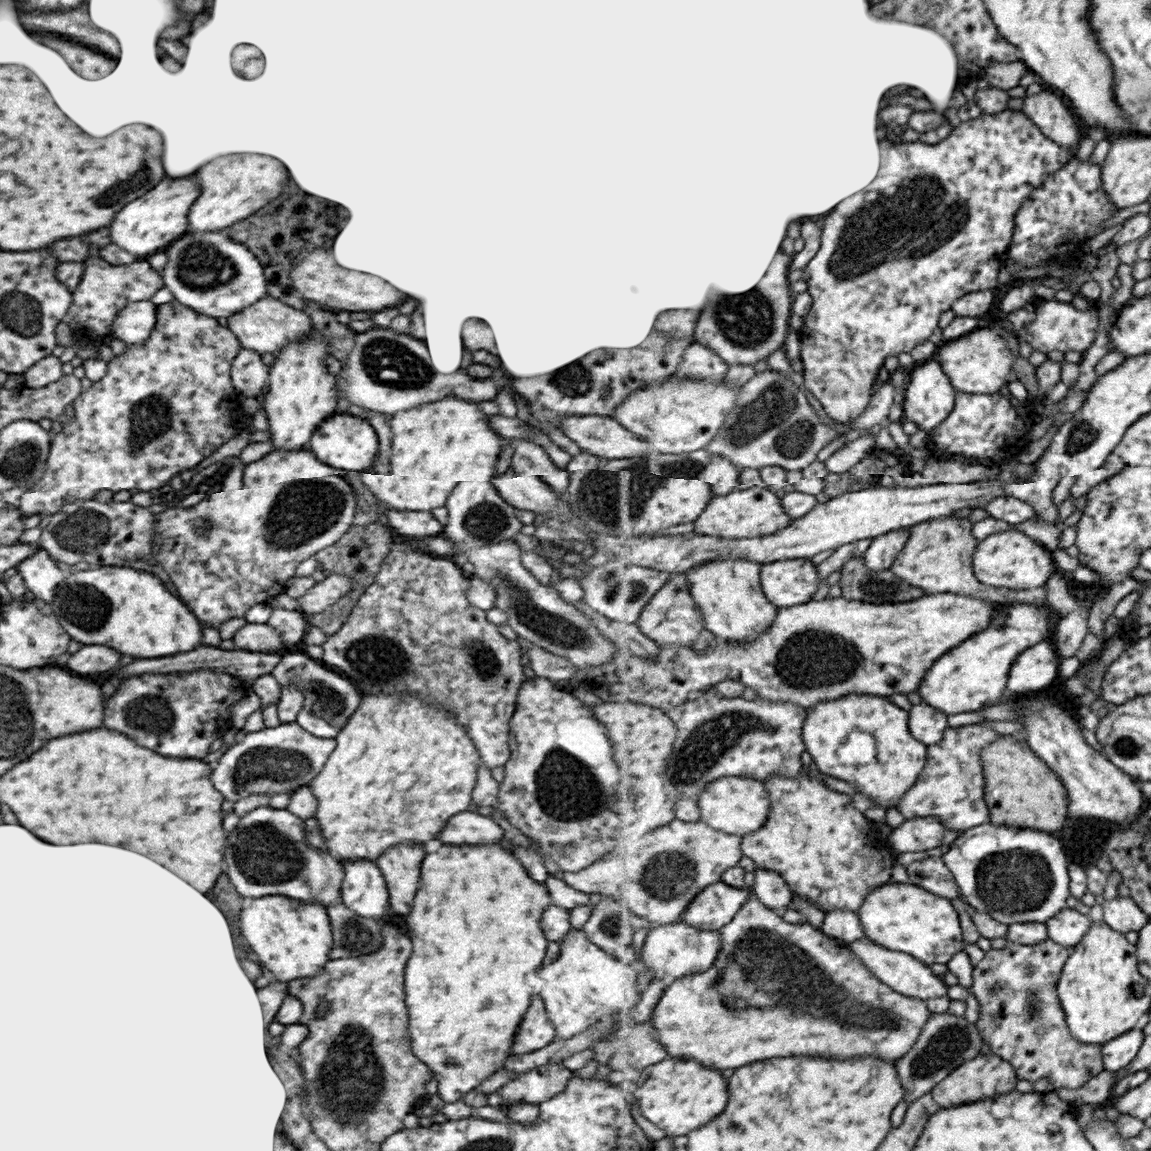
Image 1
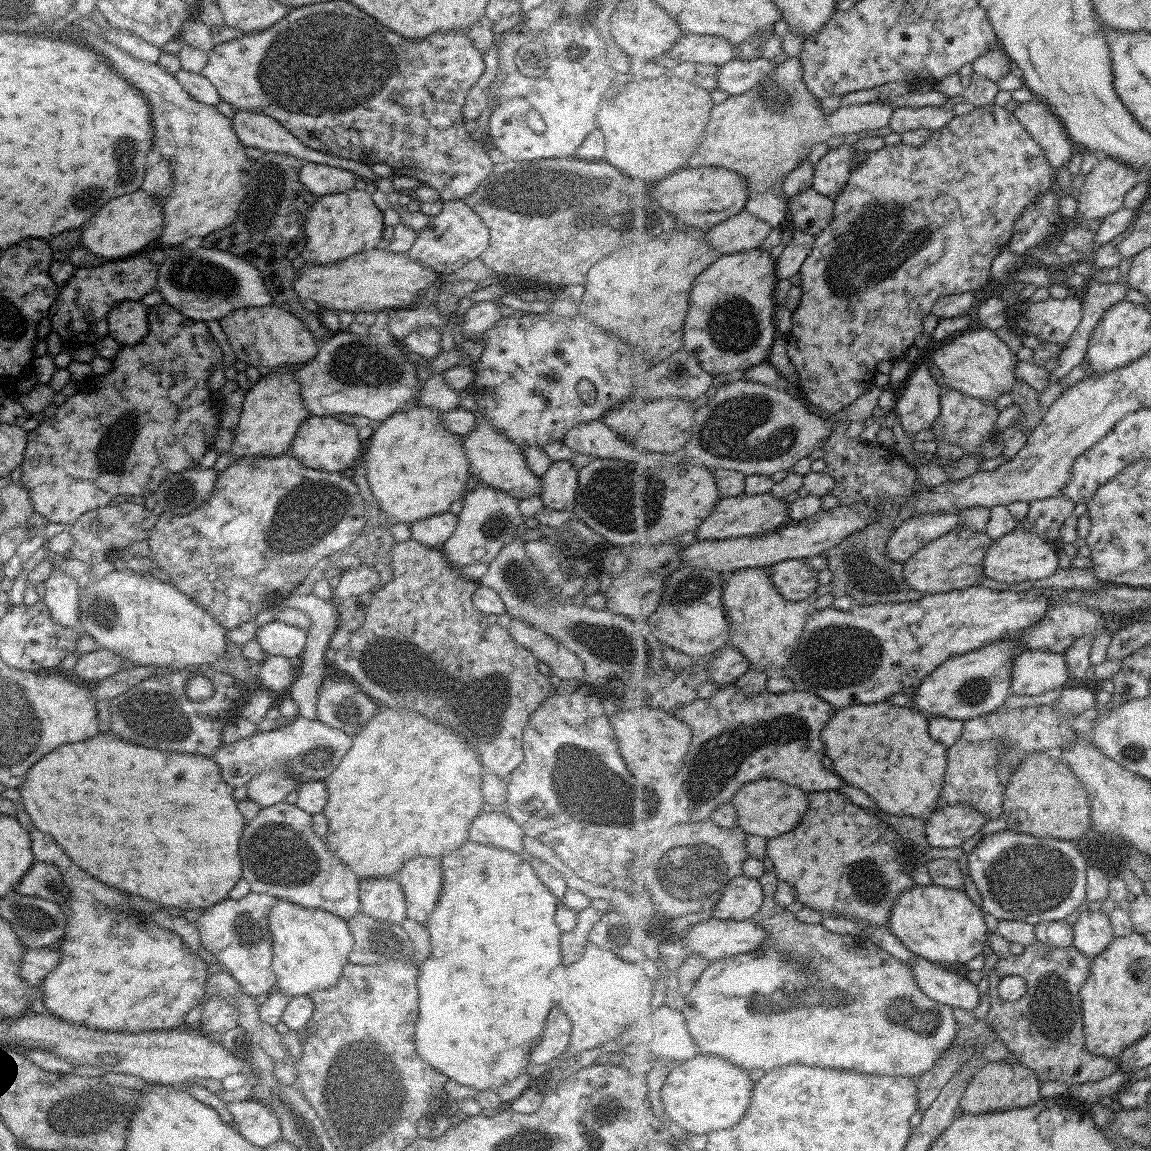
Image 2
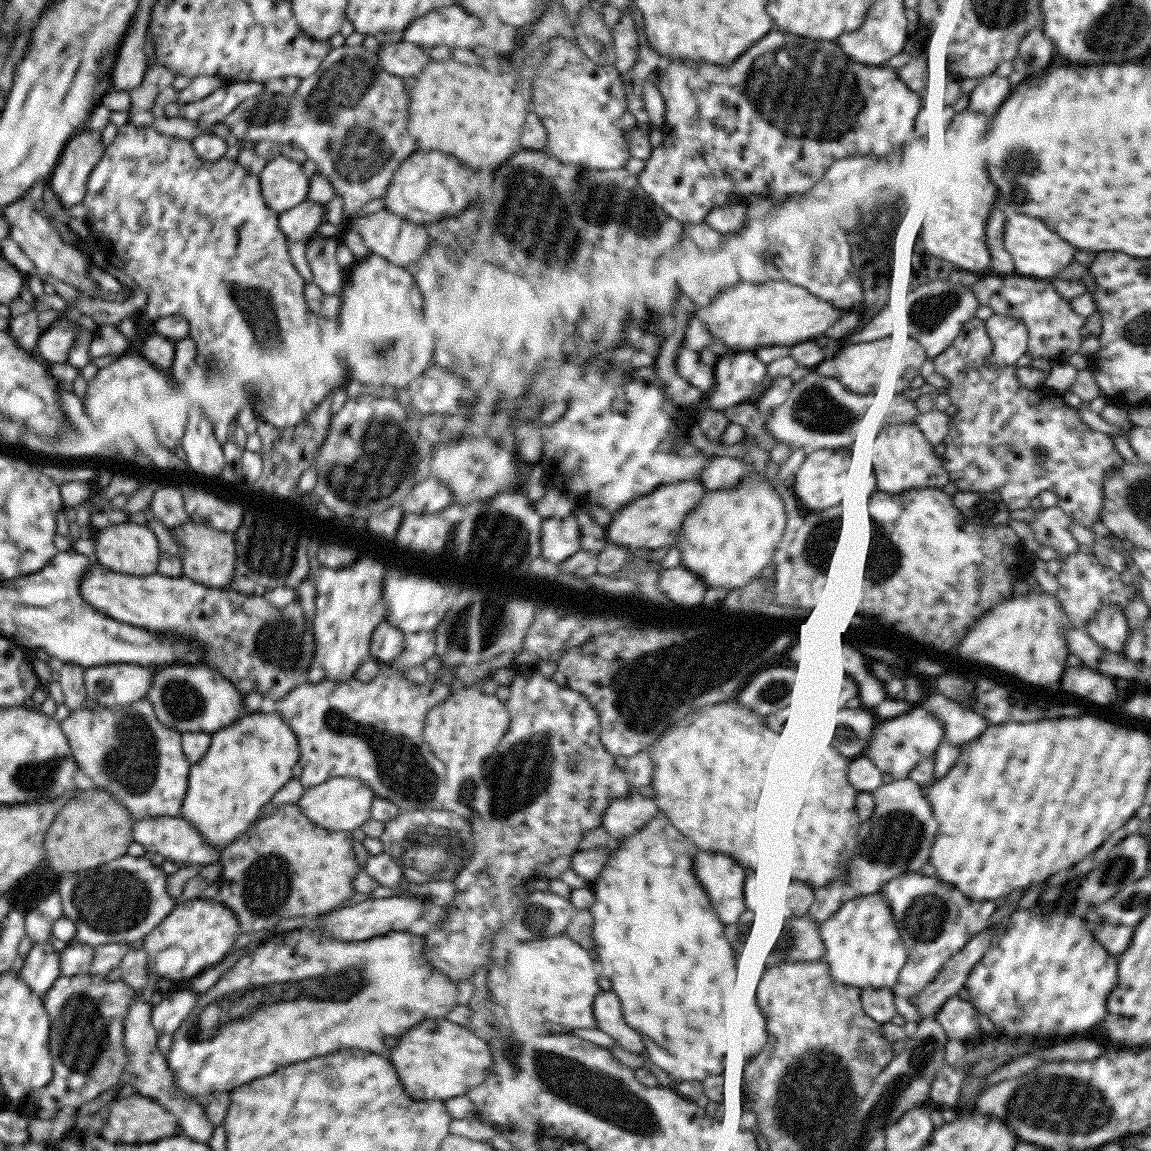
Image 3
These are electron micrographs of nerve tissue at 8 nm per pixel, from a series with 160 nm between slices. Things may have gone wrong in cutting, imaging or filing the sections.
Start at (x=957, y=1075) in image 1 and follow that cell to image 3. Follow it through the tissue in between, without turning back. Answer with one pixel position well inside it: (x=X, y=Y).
(x=132, y=1119)

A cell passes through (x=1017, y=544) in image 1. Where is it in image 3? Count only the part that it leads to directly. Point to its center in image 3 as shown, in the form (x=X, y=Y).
(x=128, y=549)

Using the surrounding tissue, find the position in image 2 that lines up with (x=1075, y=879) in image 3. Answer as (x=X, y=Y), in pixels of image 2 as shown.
(x=99, y=898)

